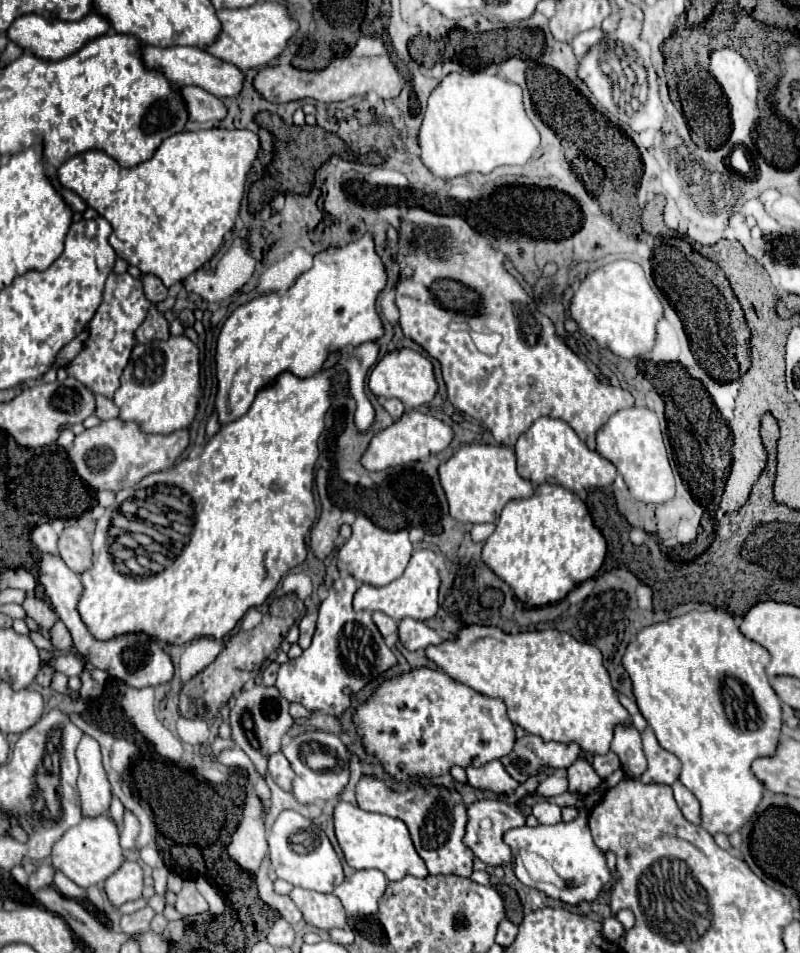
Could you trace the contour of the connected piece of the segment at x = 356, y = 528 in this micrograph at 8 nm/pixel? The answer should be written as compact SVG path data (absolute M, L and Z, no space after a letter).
M359 514L353 524L351 538L337 552L337 568L349 572L355 580L359 580L363 584L371 584L371 586L379 588L379 586L393 582L395 578L399 578L403 574L403 570L409 564L411 554L413 554L413 546L409 542L407 530L387 532L387 530L377 528L367 516Z

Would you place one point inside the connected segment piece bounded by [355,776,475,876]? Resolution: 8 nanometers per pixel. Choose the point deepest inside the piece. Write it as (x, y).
(436, 817)

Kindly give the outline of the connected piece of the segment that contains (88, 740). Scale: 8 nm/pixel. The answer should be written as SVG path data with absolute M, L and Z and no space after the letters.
M83 734L77 746L77 762L79 762L79 796L81 808L85 816L99 816L109 812L111 786L107 774L101 764L99 742L87 734Z

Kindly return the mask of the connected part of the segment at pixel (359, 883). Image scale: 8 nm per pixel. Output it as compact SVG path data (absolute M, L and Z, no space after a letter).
M357 870L351 878L345 878L333 894L341 900L349 916L369 916L377 912L377 902L387 888L387 878L379 870Z

